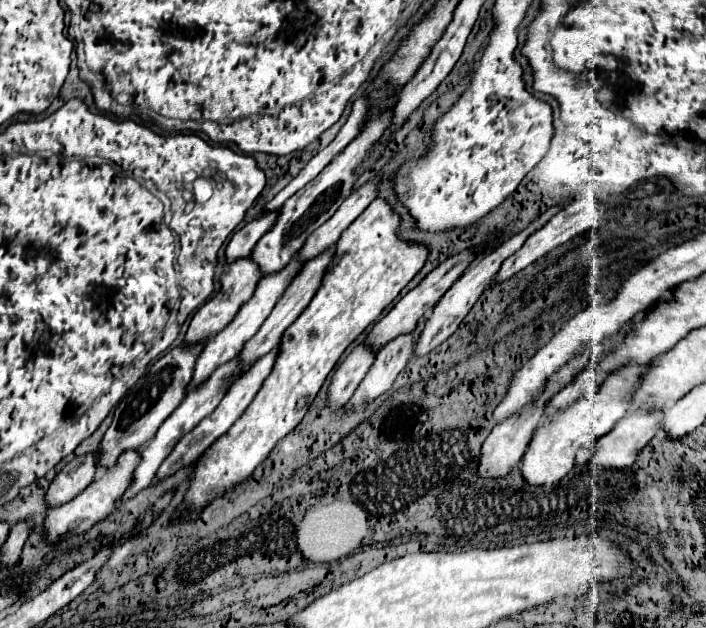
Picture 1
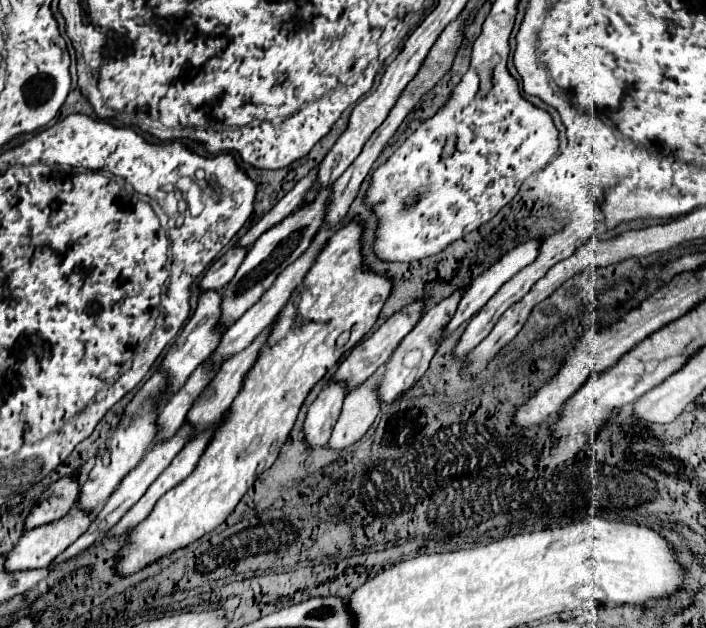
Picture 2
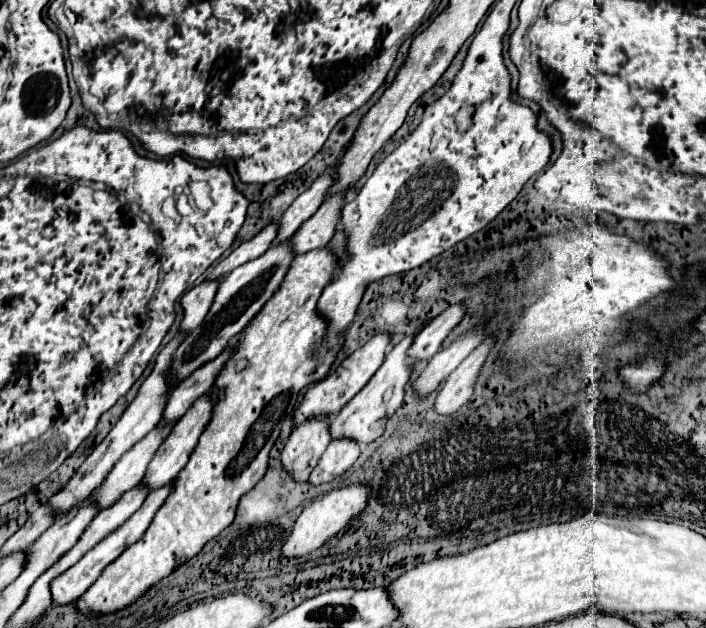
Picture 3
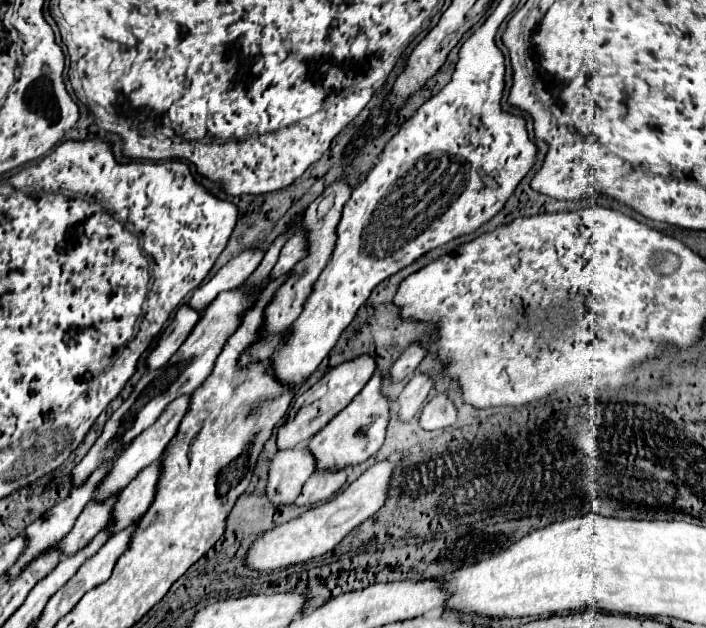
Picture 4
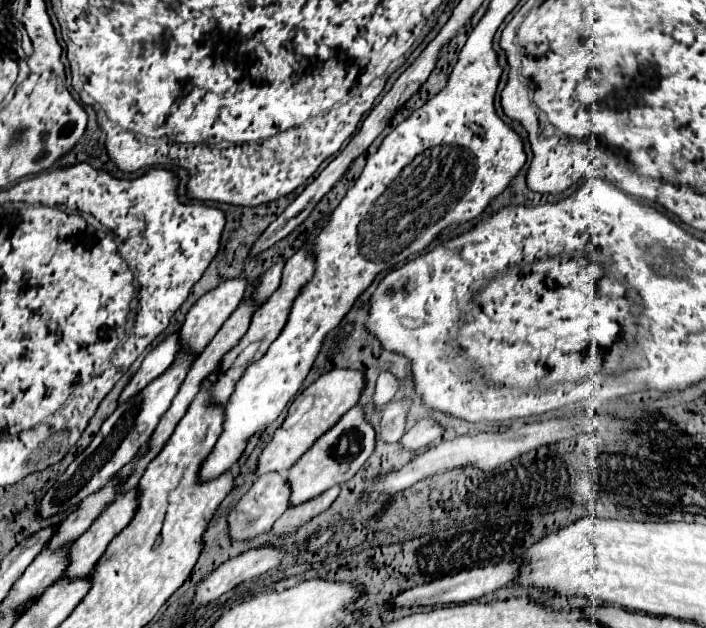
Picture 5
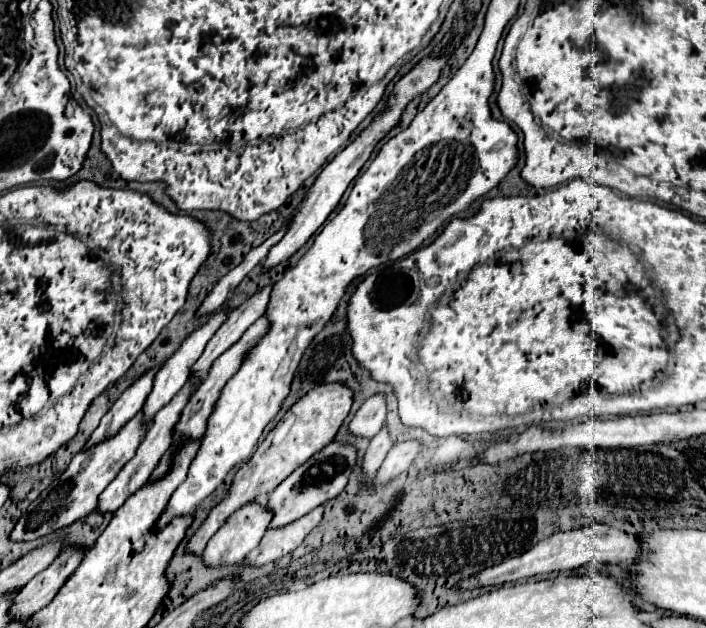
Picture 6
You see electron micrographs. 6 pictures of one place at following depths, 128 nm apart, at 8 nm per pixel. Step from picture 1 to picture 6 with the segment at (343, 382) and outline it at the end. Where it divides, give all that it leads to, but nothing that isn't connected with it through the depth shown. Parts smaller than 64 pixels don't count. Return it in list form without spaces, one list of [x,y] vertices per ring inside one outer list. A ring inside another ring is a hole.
[[[252,500],[252,502],[244,504],[234,514],[230,514],[228,520],[220,526],[220,530],[210,538],[210,542],[206,544],[206,550],[204,550],[204,562],[206,564],[236,564],[236,562],[244,560],[246,554],[252,548],[256,548],[256,544],[260,544],[264,532],[268,530],[270,520],[272,520],[272,510],[264,502]]]

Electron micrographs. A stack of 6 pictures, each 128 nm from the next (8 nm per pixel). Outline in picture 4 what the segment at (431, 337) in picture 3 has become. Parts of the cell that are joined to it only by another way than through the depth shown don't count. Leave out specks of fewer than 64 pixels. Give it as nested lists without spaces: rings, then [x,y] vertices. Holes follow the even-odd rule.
[[[416,342],[416,344],[410,344],[410,346],[402,352],[402,356],[394,362],[394,366],[392,366],[392,370],[390,370],[390,376],[392,376],[394,380],[402,380],[406,374],[412,374],[412,372],[418,368],[418,364],[426,358],[426,354],[428,354],[428,350],[422,348],[418,342]]]

